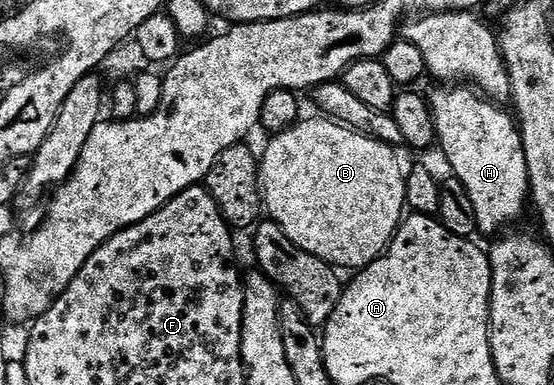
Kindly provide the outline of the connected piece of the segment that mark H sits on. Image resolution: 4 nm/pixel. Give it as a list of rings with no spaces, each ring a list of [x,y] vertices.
[[[441,85],[438,88],[438,91],[433,96],[430,94],[427,99],[437,130],[436,146],[441,147],[442,153],[445,154],[445,159],[453,170],[450,171],[452,178],[465,186],[467,197],[471,197],[471,205],[475,205],[478,232],[482,236],[496,236],[502,230],[500,227],[519,218],[525,211],[525,203],[527,207],[530,202],[527,157],[523,153],[521,132],[514,116],[508,110],[500,111],[496,102],[482,97],[476,90],[465,85],[457,85],[452,89]]]

